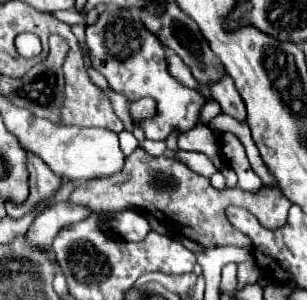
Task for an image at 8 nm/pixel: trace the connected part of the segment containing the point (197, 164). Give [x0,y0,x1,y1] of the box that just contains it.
[174,149,216,177]

